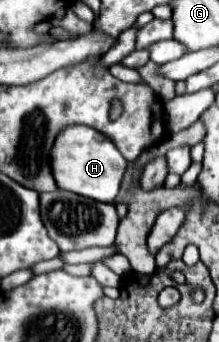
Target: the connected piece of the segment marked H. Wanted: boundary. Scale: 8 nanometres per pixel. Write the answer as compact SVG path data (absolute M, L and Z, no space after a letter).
M87 125L67 127L65 131L61 131L61 135L57 137L51 149L51 167L59 189L65 189L95 201L103 201L103 203L115 203L121 191L127 165L129 165L127 159L119 155L119 149L115 147L115 143L111 143L111 139L107 139L103 133Z

